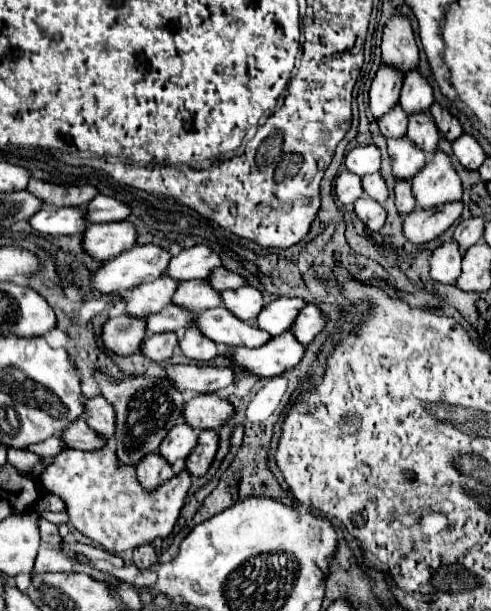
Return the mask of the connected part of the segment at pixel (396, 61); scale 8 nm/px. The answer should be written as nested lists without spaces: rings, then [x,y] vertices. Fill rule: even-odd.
[[[393,16],[383,30],[381,62],[407,74],[419,62],[419,50],[413,38],[413,30],[407,18]]]

